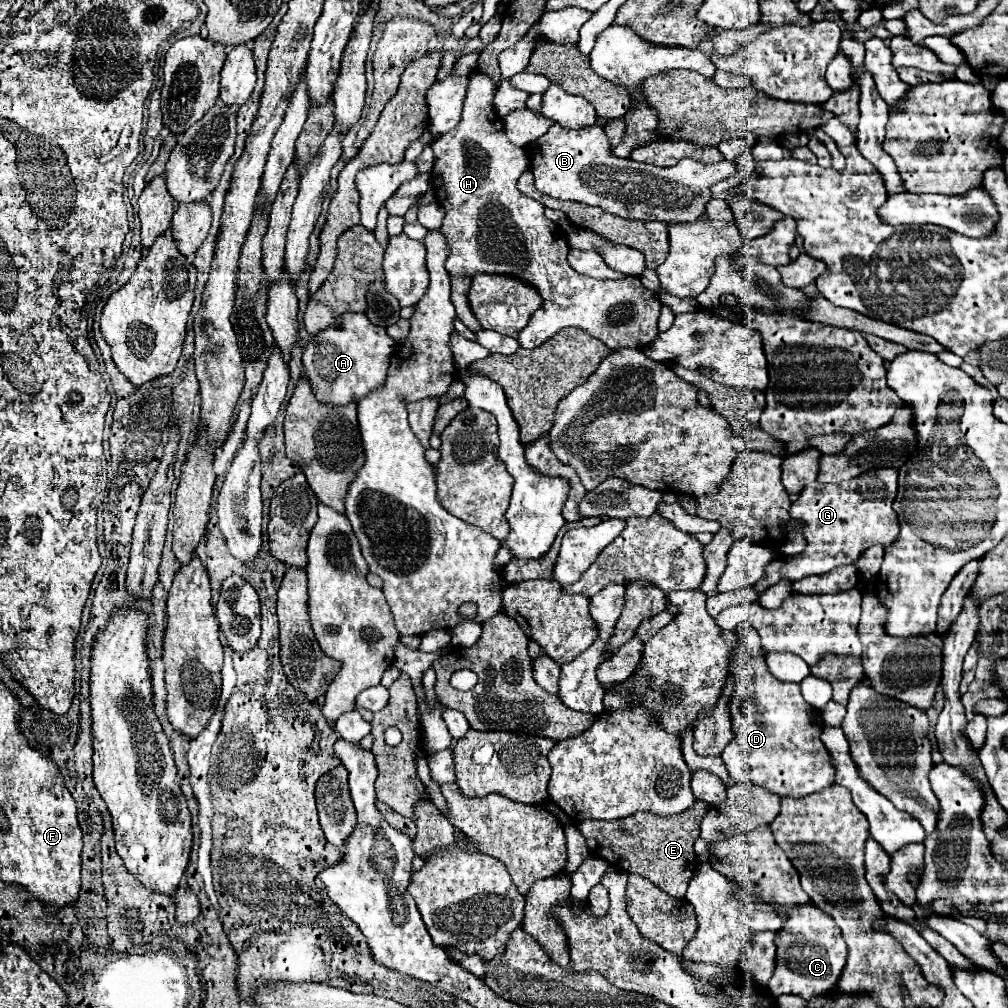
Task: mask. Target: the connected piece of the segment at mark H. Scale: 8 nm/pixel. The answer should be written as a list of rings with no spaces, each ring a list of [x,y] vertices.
[[[472,72],[468,78],[466,100],[462,108],[460,124],[448,134],[436,138],[432,142],[434,150],[434,170],[432,170],[432,190],[436,194],[436,202],[444,206],[446,218],[440,228],[444,238],[448,240],[448,260],[446,270],[450,276],[474,276],[478,272],[496,272],[518,276],[520,280],[532,284],[540,290],[544,304],[530,318],[528,326],[520,332],[518,342],[522,348],[538,348],[544,340],[552,338],[556,332],[568,326],[578,326],[586,330],[590,336],[600,338],[610,350],[616,348],[644,348],[658,336],[658,318],[662,304],[656,294],[642,288],[636,276],[626,276],[624,280],[596,280],[590,276],[578,274],[568,264],[568,240],[558,224],[544,216],[544,206],[534,198],[528,198],[518,192],[516,180],[528,168],[526,150],[512,144],[504,132],[502,118],[494,110],[494,94],[496,84],[492,78],[482,72]]]

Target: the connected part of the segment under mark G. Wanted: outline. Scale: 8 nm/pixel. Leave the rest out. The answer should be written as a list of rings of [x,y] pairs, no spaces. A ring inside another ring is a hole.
[[[878,468],[860,474],[858,478],[846,480],[842,484],[820,484],[812,482],[802,492],[800,498],[790,506],[790,516],[796,520],[804,520],[804,538],[808,546],[802,554],[774,560],[768,566],[768,576],[754,588],[756,600],[762,596],[766,588],[776,584],[778,580],[800,580],[812,574],[824,574],[832,568],[854,564],[870,546],[882,544],[888,546],[898,536],[898,516],[892,508],[896,498],[898,472],[894,468]]]

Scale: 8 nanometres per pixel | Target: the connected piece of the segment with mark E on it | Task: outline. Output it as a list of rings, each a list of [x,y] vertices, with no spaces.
[[[696,800],[692,808],[676,816],[656,816],[648,812],[636,812],[620,820],[584,820],[578,830],[588,842],[592,854],[604,858],[610,866],[626,870],[630,874],[640,874],[652,884],[660,886],[666,894],[674,898],[684,898],[688,882],[698,864],[694,852],[694,840],[700,836],[700,820],[708,812],[708,804]]]

